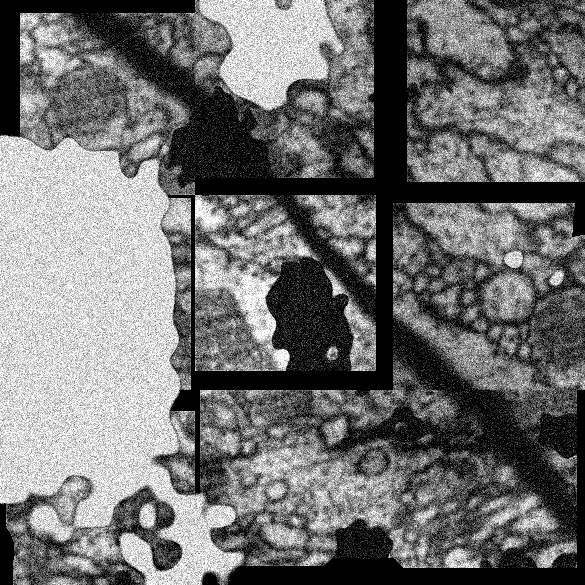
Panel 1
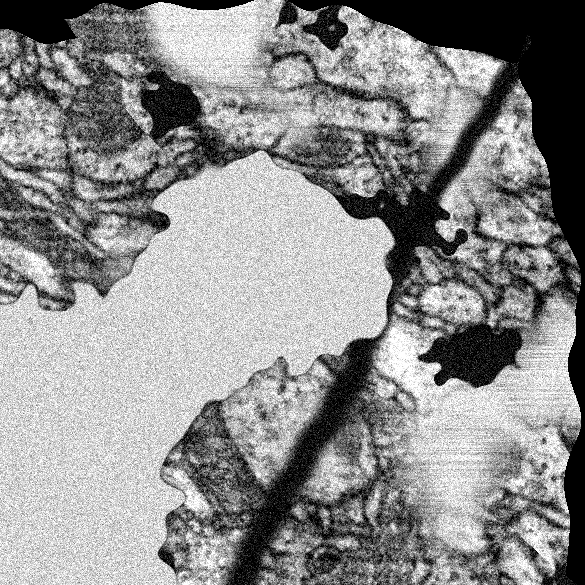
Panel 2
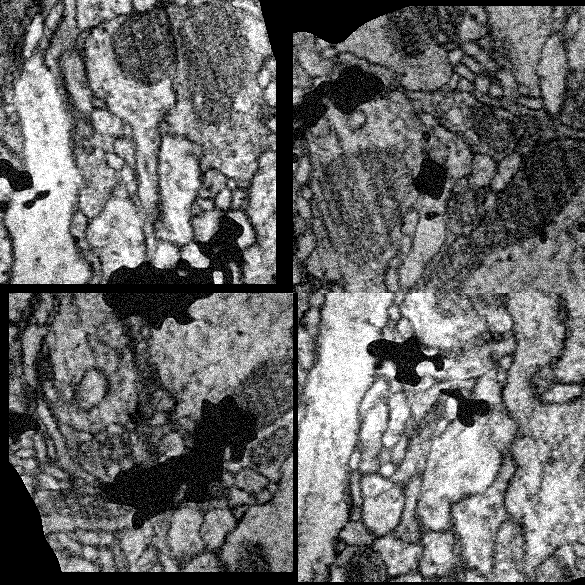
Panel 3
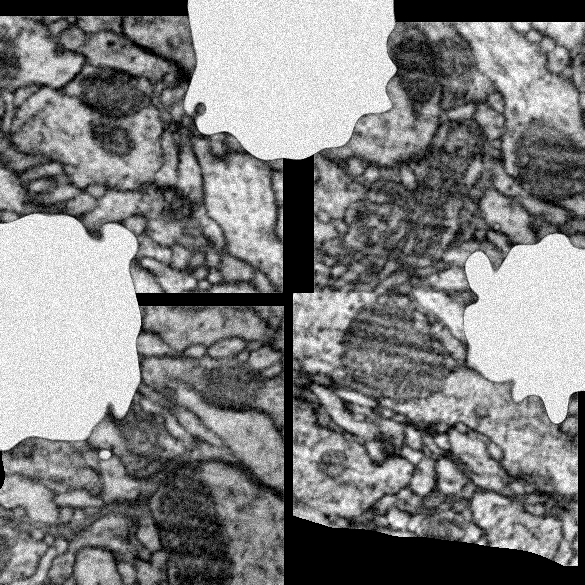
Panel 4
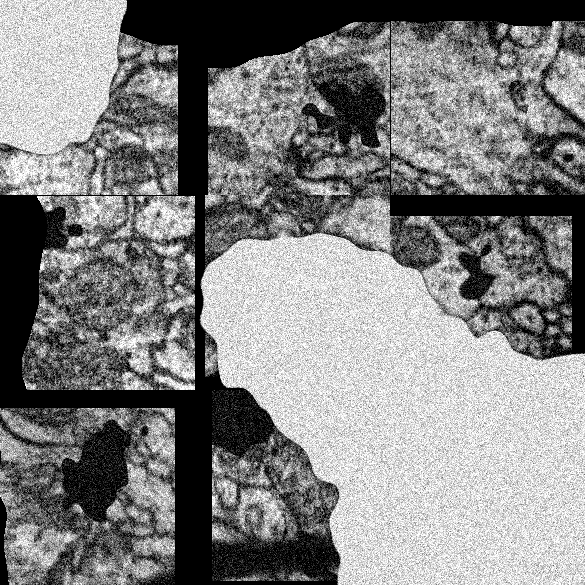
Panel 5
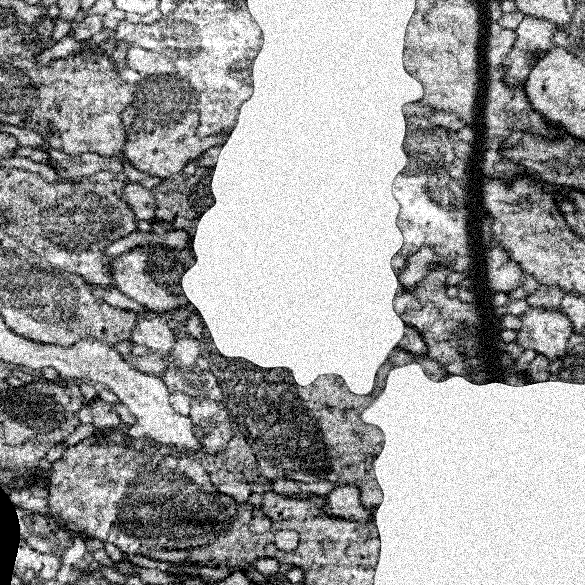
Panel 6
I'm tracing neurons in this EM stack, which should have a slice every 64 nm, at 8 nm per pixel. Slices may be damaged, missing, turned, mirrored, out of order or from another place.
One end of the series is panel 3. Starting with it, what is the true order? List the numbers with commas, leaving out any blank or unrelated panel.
3, 2, 4, 1, 6, 5

